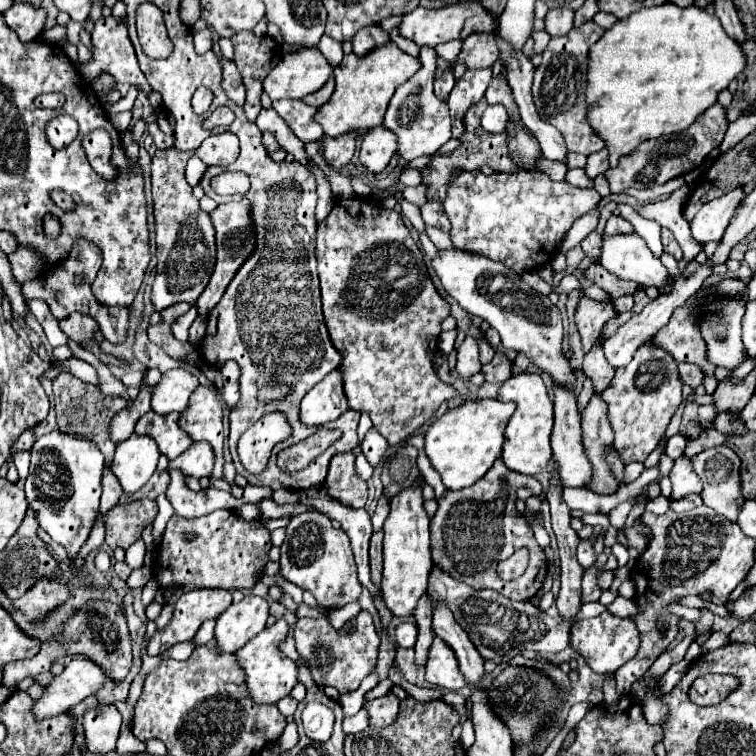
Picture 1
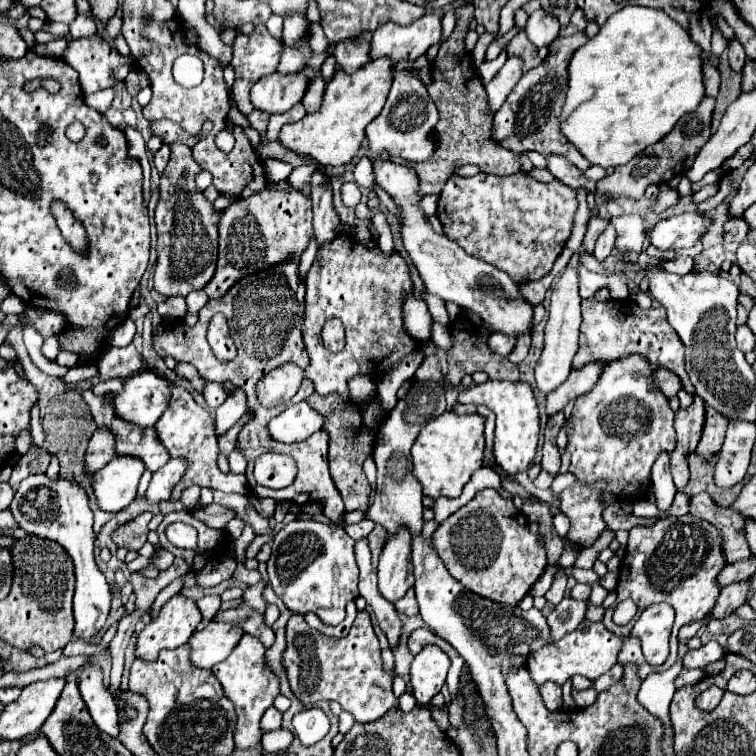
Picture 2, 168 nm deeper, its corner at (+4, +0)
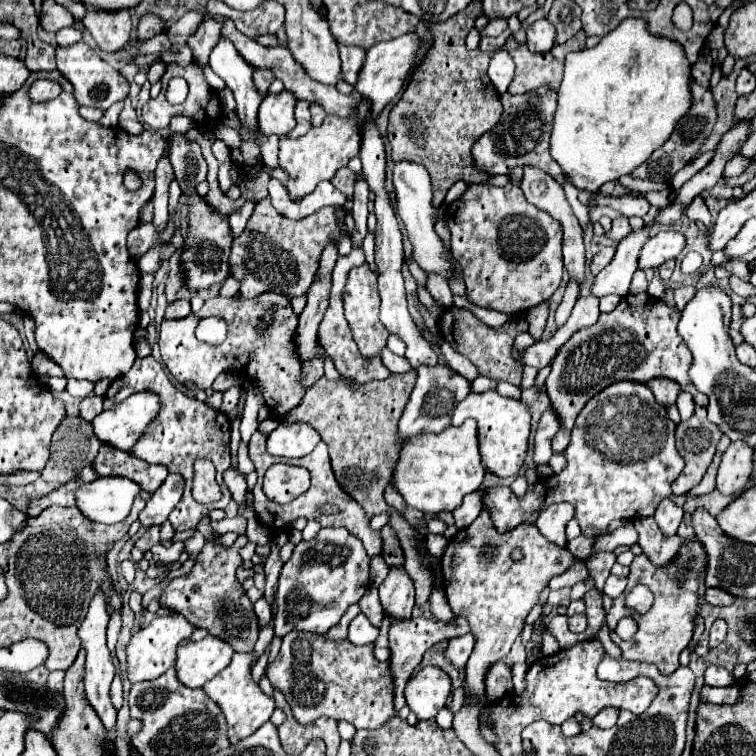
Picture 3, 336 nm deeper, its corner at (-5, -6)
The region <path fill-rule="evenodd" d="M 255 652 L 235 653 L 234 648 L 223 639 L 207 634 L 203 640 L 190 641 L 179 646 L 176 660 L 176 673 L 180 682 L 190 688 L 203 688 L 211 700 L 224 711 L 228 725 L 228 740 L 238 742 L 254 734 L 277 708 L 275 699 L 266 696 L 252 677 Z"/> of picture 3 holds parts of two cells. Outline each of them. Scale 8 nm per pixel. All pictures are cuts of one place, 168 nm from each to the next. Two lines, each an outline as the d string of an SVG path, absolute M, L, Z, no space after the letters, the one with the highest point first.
M207 634L203 640L179 646L176 673L180 682L190 688L203 688L206 682L227 668L235 654L223 639Z
M254 651L235 653L229 666L206 682L203 687L210 699L224 711L228 725L228 740L231 743L243 740L258 731L265 722L269 721L274 709L277 708L275 699L272 696L266 696L252 677L255 661Z

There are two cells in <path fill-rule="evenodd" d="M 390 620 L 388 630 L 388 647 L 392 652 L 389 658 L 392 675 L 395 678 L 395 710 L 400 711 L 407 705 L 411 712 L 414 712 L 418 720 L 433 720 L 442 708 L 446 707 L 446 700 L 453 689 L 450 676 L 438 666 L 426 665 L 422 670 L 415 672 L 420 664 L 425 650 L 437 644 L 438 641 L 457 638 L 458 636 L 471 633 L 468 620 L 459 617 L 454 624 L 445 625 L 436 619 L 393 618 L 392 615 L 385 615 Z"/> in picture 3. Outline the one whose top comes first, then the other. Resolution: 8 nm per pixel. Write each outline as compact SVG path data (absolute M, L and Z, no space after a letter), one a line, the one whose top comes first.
M385 615L390 620L390 627L388 630L388 647L392 652L389 658L389 664L391 667L392 675L395 678L395 710L400 711L404 705L405 700L405 688L407 682L409 682L413 673L415 673L416 667L420 664L425 650L431 648L432 645L437 644L438 641L448 640L451 638L457 638L458 636L471 633L468 620L464 617L459 617L454 624L445 625L443 622L436 619L426 618L412 618L400 619L393 618L392 615Z
M426 665L413 673L405 688L406 705L418 720L433 720L453 689L450 676L438 666Z

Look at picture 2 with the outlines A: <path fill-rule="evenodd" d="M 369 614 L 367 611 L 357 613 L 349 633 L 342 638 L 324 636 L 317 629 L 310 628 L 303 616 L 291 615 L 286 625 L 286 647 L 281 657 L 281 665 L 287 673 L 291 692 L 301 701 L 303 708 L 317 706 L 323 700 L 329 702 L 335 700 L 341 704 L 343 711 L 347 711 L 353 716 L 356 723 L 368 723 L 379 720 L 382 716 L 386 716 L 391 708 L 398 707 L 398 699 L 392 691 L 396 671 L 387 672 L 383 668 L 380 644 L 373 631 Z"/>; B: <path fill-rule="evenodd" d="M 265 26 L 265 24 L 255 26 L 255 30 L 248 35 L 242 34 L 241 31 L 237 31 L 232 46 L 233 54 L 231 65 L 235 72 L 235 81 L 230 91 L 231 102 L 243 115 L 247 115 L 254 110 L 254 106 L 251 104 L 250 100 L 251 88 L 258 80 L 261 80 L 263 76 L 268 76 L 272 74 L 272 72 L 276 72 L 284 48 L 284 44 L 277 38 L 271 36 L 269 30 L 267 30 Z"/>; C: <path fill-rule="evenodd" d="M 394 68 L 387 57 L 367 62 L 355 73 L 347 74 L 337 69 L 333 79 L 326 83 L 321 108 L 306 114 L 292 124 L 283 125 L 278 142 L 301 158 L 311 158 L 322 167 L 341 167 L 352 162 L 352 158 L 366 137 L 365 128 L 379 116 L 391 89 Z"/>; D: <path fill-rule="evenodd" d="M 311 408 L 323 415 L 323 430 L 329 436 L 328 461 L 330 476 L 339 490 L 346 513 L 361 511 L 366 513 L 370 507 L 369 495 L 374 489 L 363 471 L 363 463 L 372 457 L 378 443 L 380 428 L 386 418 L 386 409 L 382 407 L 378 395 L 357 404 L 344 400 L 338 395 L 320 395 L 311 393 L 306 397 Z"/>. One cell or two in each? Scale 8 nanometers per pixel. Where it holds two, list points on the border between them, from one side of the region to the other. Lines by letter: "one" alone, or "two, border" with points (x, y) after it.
A: one
B: one
C: one
D: one

